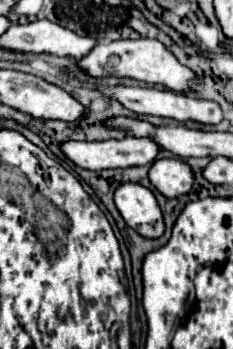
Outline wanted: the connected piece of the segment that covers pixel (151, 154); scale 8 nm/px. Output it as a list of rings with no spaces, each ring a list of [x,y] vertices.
[[[132,137],[108,139],[108,141],[66,141],[62,151],[82,169],[116,169],[116,167],[136,167],[150,165],[162,151],[152,137]]]

